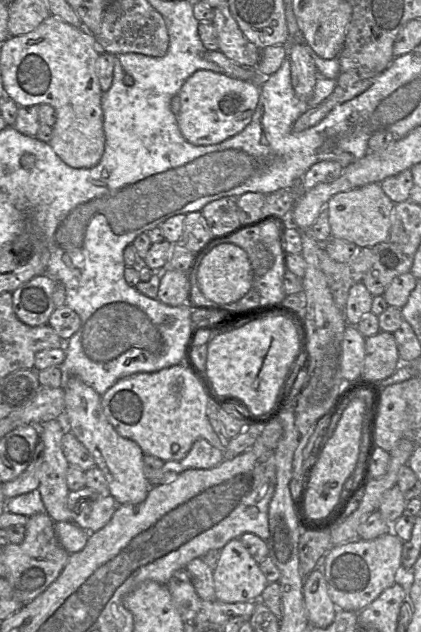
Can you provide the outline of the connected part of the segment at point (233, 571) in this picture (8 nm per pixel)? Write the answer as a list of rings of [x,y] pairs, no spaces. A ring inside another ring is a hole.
[[[232,539],[220,549],[213,581],[216,599],[224,603],[256,602],[268,585],[240,539]]]

